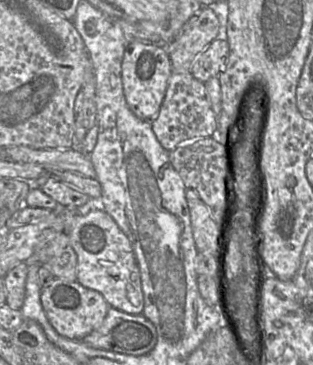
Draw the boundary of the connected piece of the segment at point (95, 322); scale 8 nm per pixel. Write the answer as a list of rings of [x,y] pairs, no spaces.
[[[55,278],[47,287],[41,289],[41,304],[55,331],[61,336],[81,341],[98,328],[109,310],[109,305],[97,291],[83,287],[77,281]]]

